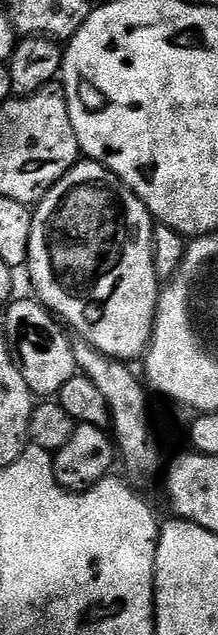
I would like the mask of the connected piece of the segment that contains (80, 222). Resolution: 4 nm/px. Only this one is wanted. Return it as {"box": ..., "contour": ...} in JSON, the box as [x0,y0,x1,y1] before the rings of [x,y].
{"box":[26,163,162,360],"contour":[[[77,163],[35,204],[26,264],[35,298],[107,359],[139,360],[152,341],[162,290],[162,280],[154,269],[153,230],[154,220],[146,205],[101,163]]]}

